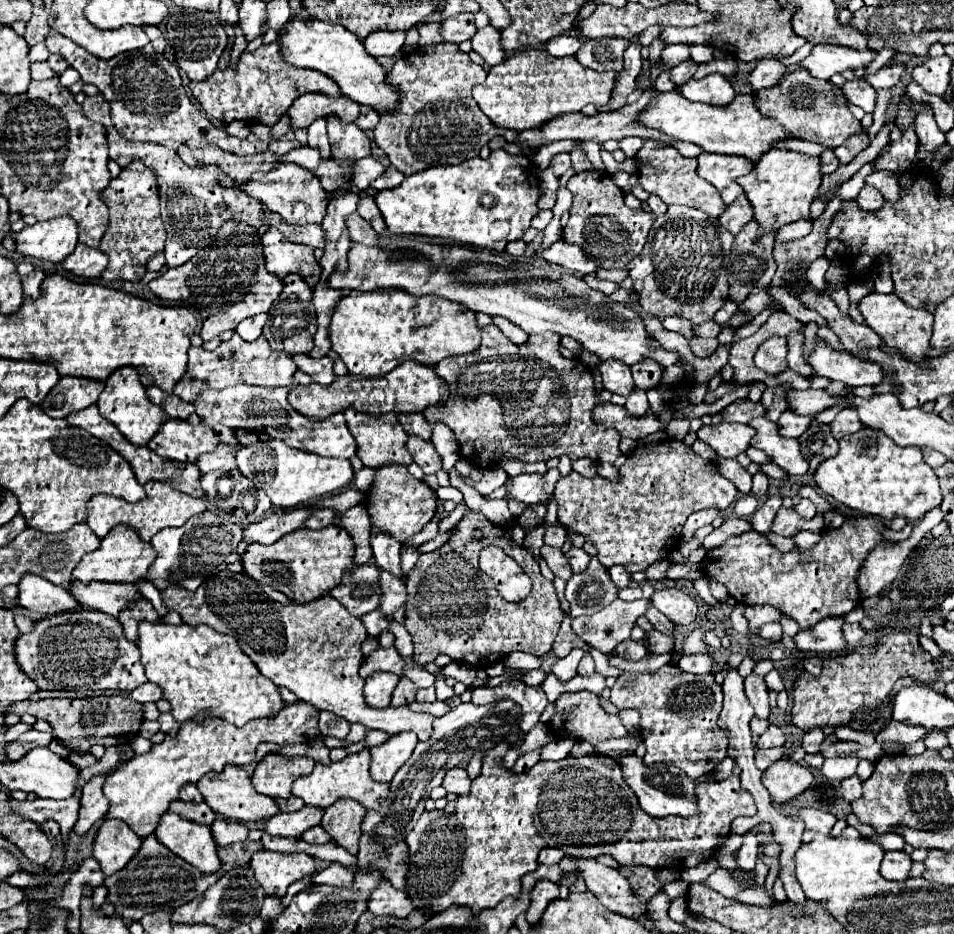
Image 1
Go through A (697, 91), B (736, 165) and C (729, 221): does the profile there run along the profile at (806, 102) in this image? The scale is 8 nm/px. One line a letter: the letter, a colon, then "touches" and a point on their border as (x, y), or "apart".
A: apart
B: apart
C: apart

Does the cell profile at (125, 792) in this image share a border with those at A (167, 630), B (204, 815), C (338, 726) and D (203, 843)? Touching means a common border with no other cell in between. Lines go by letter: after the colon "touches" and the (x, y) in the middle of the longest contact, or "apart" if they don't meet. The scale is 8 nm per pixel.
A: touches (231, 723)
B: touches (171, 803)
C: touches (318, 721)
D: touches (158, 820)

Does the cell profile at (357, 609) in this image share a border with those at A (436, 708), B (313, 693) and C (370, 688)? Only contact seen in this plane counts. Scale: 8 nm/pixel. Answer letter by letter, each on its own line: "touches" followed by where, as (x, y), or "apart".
A: apart
B: touches (344, 606)
C: apart

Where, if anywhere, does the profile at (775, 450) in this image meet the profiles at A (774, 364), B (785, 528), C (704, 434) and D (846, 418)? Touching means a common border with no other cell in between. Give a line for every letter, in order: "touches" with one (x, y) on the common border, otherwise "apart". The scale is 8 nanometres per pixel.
A: apart
B: apart
C: touches (754, 434)
D: apart

